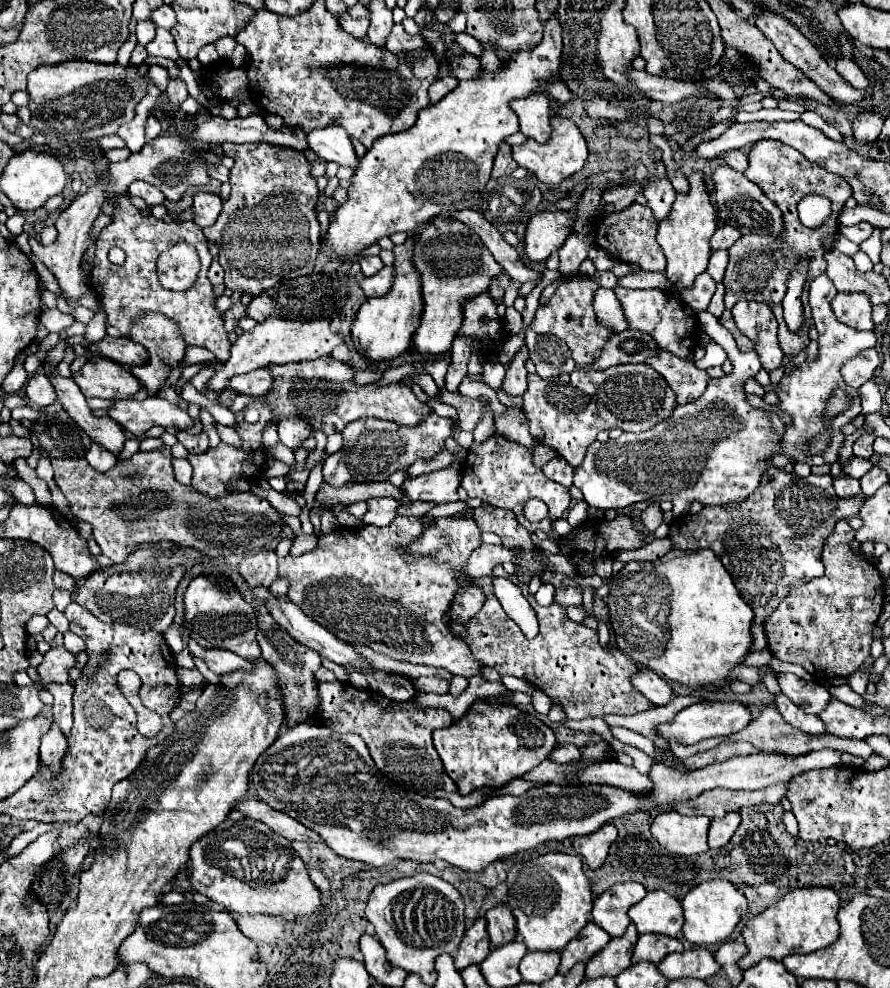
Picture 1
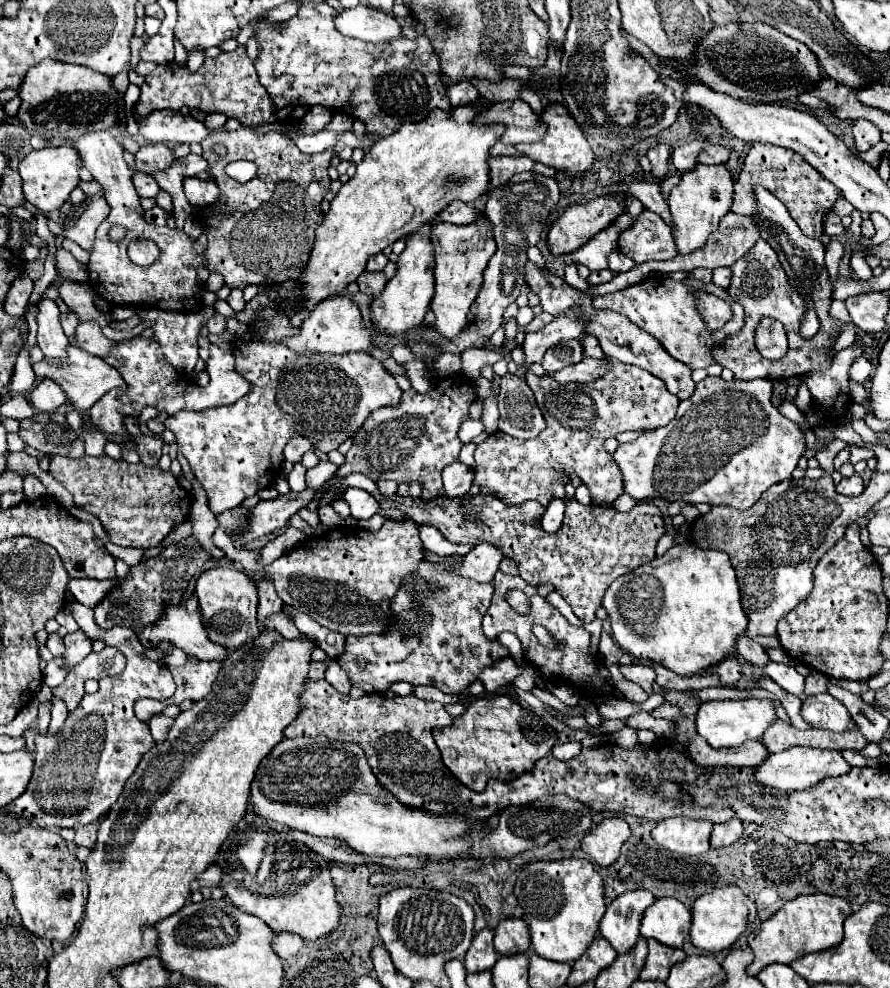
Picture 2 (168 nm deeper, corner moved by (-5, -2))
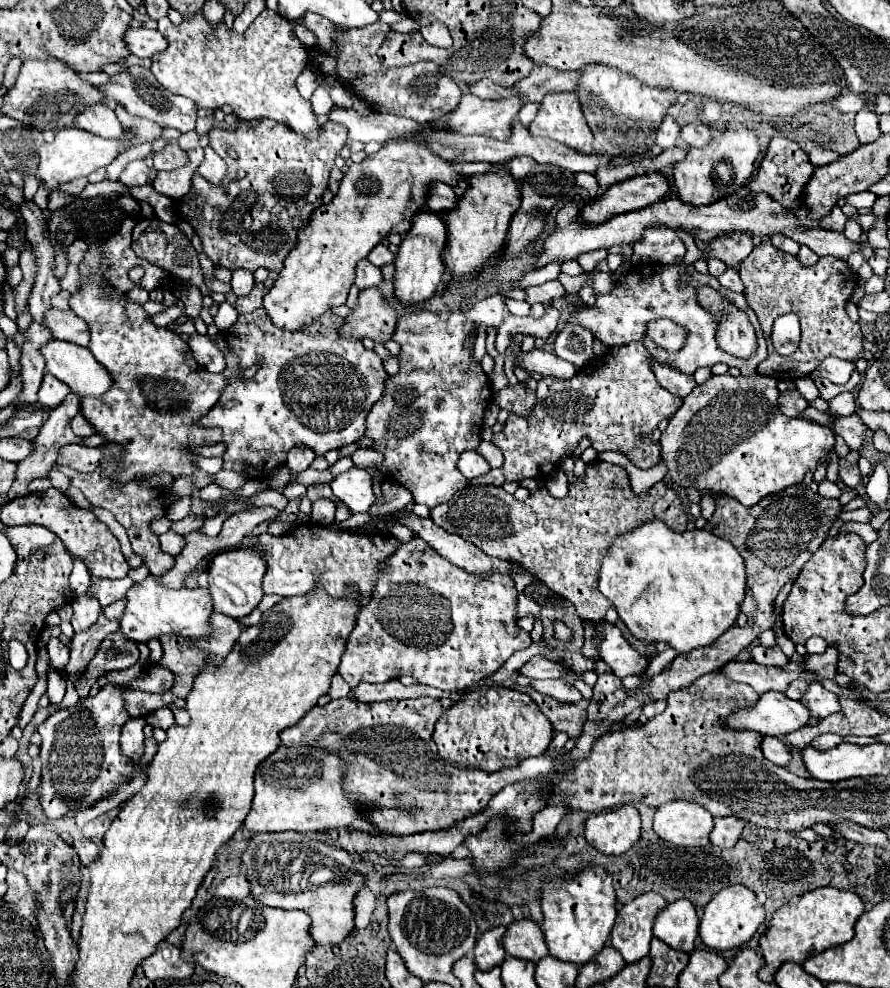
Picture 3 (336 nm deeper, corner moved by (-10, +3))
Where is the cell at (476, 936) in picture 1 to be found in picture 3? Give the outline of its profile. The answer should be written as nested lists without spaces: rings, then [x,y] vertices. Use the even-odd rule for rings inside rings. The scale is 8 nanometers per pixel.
[[[494,927],[490,931],[486,931],[474,947],[474,961],[478,965],[480,971],[490,971],[496,965],[502,965],[502,961],[506,959],[506,951],[502,947],[502,935],[504,935],[506,927]]]

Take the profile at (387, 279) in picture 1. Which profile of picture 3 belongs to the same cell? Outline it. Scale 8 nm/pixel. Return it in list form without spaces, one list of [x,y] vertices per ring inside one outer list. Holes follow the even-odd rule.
[[[362,259],[356,267],[356,277],[354,277],[354,285],[358,289],[366,289],[366,287],[376,287],[382,281],[382,271],[372,265],[368,259]]]

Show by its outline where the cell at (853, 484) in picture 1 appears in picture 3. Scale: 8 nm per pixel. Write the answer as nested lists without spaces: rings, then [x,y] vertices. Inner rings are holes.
[[[850,451],[848,455],[846,455],[846,459],[842,457],[840,461],[838,461],[838,477],[840,477],[840,481],[844,481],[848,487],[858,487],[860,485],[860,469],[858,469],[858,459],[860,459],[860,455],[858,455],[858,451]]]

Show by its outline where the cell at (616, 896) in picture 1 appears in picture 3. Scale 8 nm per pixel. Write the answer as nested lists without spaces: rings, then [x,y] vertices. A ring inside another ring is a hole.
[[[644,893],[634,901],[626,903],[616,917],[610,945],[624,957],[626,963],[638,963],[650,951],[652,925],[656,913],[668,903],[658,893]]]

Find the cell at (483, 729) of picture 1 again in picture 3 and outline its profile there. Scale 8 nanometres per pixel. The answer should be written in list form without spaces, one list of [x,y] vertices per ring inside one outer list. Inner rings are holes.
[[[490,685],[490,687],[478,687],[466,691],[460,701],[456,701],[450,709],[444,711],[444,715],[438,719],[434,729],[434,743],[438,745],[440,757],[454,767],[498,771],[500,767],[516,767],[516,763],[520,763],[522,759],[542,755],[552,741],[552,733],[554,731],[550,721],[544,717],[544,713],[526,693],[506,689],[500,685]]]

